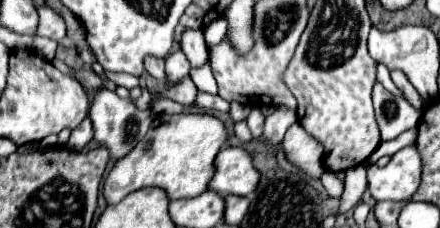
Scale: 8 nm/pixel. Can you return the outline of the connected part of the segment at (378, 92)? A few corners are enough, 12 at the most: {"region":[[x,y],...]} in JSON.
{"region":[[381,84],[373,104],[383,140],[417,128],[421,112]]}

